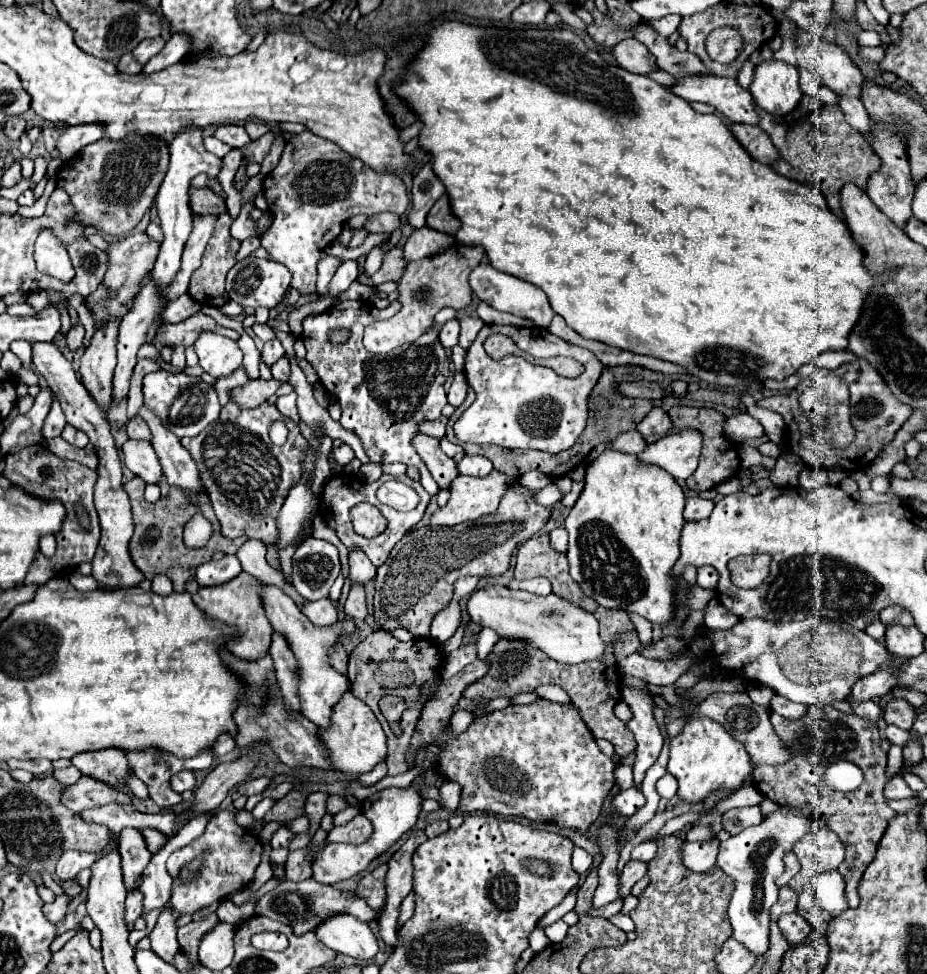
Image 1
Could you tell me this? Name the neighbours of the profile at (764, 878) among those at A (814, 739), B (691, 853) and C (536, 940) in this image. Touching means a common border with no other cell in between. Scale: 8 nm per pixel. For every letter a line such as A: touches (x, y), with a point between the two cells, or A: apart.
A: touches (802, 810)
B: touches (717, 854)
C: apart

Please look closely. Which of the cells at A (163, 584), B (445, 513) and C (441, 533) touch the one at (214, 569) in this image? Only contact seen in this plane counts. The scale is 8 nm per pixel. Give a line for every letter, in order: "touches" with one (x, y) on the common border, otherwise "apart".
A: apart
B: apart
C: apart

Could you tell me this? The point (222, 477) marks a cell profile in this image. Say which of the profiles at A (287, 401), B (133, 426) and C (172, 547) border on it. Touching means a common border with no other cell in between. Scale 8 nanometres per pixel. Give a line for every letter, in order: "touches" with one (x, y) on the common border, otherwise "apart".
A: touches (285, 415)
B: apart
C: touches (219, 522)

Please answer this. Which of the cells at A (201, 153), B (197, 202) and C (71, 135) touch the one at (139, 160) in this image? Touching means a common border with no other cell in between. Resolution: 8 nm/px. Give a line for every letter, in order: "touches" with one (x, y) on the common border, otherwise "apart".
A: touches (165, 174)
B: apart
C: touches (84, 147)

